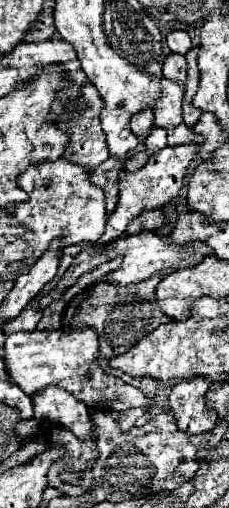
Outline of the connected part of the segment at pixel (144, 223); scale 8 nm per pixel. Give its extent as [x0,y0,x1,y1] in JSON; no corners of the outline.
[126,207,164,235]

